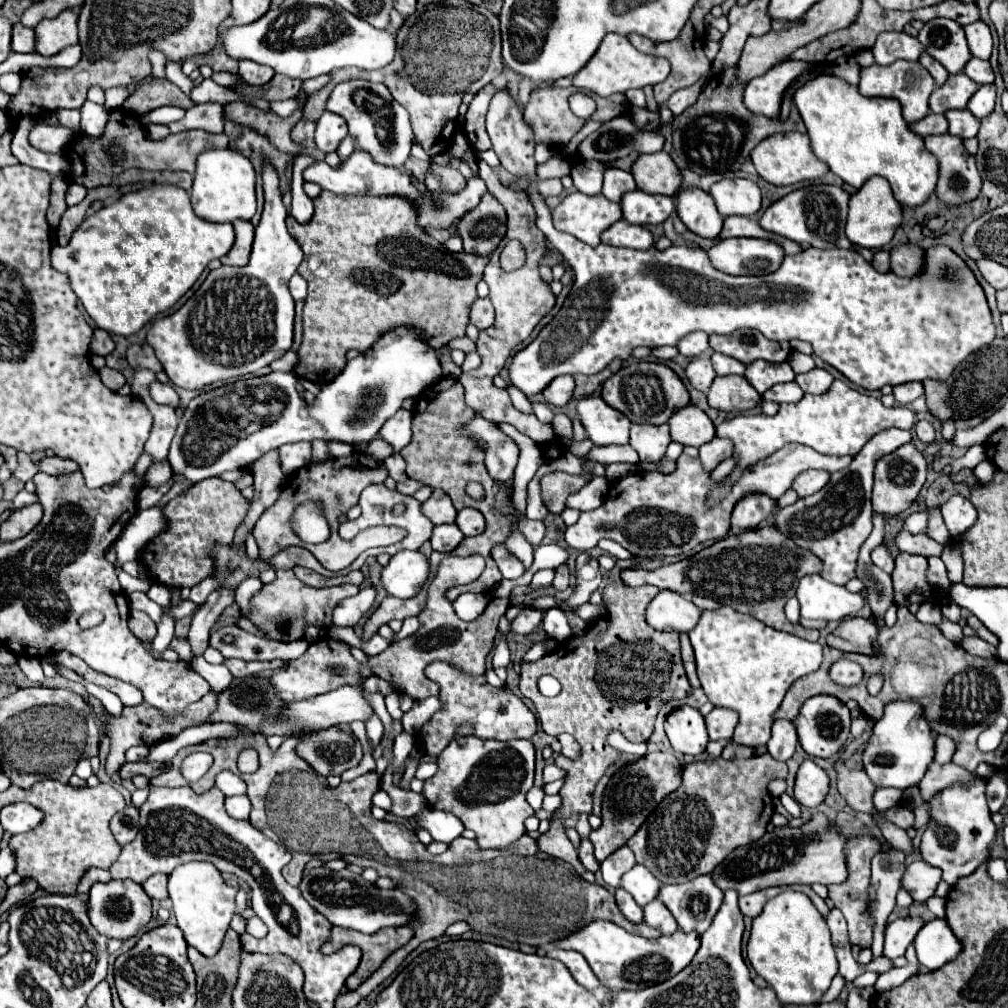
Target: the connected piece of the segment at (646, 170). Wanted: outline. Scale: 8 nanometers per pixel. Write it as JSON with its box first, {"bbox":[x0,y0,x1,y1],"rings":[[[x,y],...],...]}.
{"bbox":[632,151,682,195],"rings":[[[664,151],[640,155],[632,165],[632,175],[638,189],[658,195],[674,195],[682,183],[676,163]]]}

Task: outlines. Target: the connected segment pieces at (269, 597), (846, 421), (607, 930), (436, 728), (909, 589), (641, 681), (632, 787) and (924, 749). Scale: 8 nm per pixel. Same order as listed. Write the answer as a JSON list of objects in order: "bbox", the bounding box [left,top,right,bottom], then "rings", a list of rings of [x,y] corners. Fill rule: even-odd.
[{"bbox":[250,569,358,643],"rings":[[[290,569],[276,571],[276,581],[270,585],[264,585],[262,591],[252,599],[250,621],[258,625],[262,631],[266,631],[270,637],[288,643],[288,641],[304,637],[304,623],[312,623],[316,627],[330,627],[334,607],[342,599],[352,597],[356,593],[358,593],[358,587],[314,589],[310,585],[304,585]]]},{"bbox":[706,379,915,507],"rings":[[[838,379],[822,395],[804,395],[798,403],[780,405],[778,413],[772,417],[738,415],[734,419],[726,419],[724,423],[716,427],[716,435],[726,437],[734,443],[732,459],[736,461],[736,465],[722,483],[712,487],[712,491],[706,497],[706,505],[712,507],[712,497],[728,495],[744,471],[768,459],[786,443],[796,441],[796,443],[814,447],[816,451],[828,451],[828,455],[856,455],[878,431],[888,429],[888,427],[910,430],[914,425],[915,413],[908,407],[884,407],[880,399],[858,393],[856,389],[850,389],[846,383]]]},{"bbox":[558,921,700,989],"rings":[[[594,921],[582,931],[576,931],[574,935],[562,939],[558,947],[582,953],[594,975],[608,989],[644,989],[680,973],[694,959],[700,947],[700,937],[694,933],[676,931],[668,937],[662,935],[658,939],[644,939],[624,931],[610,921]]]},{"bbox":[418,663,538,755],"rings":[[[430,663],[426,667],[426,675],[440,683],[440,697],[444,701],[444,709],[434,713],[430,721],[424,723],[424,729],[420,729],[418,737],[424,745],[424,751],[428,755],[440,755],[440,751],[446,747],[450,737],[458,731],[460,725],[470,723],[474,727],[474,735],[480,739],[496,739],[496,741],[510,741],[510,739],[532,739],[538,721],[536,715],[526,707],[526,703],[514,695],[508,689],[492,687],[484,681],[484,677],[464,677],[456,667],[450,667],[448,663]]]},{"bbox":[891,553,940,607],"rings":[[[898,553],[896,569],[891,577],[896,607],[908,607],[910,603],[926,603],[940,601],[940,591],[932,587],[926,579],[928,561],[920,555]]]},{"bbox":[520,583,692,883],"rings":[[[608,583],[602,591],[608,613],[598,619],[598,627],[590,627],[586,635],[558,643],[552,653],[538,661],[522,663],[520,669],[520,691],[534,703],[542,729],[548,735],[570,733],[582,747],[580,759],[572,760],[561,754],[555,759],[555,765],[566,771],[564,787],[560,789],[562,805],[556,809],[550,829],[540,835],[538,845],[544,853],[570,863],[590,883],[594,881],[594,873],[580,863],[562,821],[572,815],[592,813],[594,787],[604,771],[620,759],[620,751],[608,745],[608,735],[620,731],[628,741],[646,743],[654,731],[654,719],[660,707],[670,699],[684,699],[692,693],[680,659],[678,633],[656,631],[644,619],[644,609],[656,593],[658,587],[654,585],[626,587],[622,583]],[[542,675],[554,675],[560,681],[562,691],[556,697],[544,697],[540,693],[538,679]]]},{"bbox":[590,753,682,861],"rings":[[[646,753],[636,763],[620,769],[604,791],[602,803],[602,827],[590,833],[590,841],[594,845],[594,853],[598,861],[604,861],[610,853],[620,849],[644,823],[644,819],[654,811],[656,803],[660,803],[670,791],[676,791],[682,783],[682,765],[672,753]]]},{"bbox":[862,701,934,789],"rings":[[[894,701],[886,705],[884,717],[872,727],[862,761],[864,771],[876,787],[906,789],[920,783],[930,761],[934,759],[934,735],[922,715],[922,707],[914,701]]]}]

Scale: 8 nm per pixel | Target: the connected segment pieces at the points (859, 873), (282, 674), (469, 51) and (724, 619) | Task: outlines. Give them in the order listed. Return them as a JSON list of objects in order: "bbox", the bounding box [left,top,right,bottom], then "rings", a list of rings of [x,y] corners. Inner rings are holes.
[{"bbox":[828,835,882,947],"rings":[[[850,835],[844,845],[844,859],[848,867],[848,879],[840,885],[828,887],[828,897],[834,901],[834,907],[842,911],[848,923],[848,937],[852,945],[870,947],[874,935],[874,919],[870,919],[870,903],[868,903],[868,887],[870,887],[870,859],[882,849],[882,843],[870,835]]]},{"bbox":[270,637,360,701],"rings":[[[330,637],[314,641],[302,657],[288,661],[288,665],[284,669],[280,669],[278,673],[274,673],[272,679],[270,679],[272,687],[278,691],[278,695],[284,701],[312,699],[316,695],[334,691],[334,689],[338,689],[344,683],[352,683],[354,685],[358,681],[360,681],[360,663],[354,661],[354,657],[350,653],[350,647],[346,643],[330,639]],[[334,667],[342,667],[342,671],[334,673]]]},{"bbox":[304,3,502,157],"rings":[[[462,3],[462,5],[420,5],[416,9],[414,15],[410,15],[406,19],[406,23],[402,25],[402,29],[396,33],[396,43],[398,43],[398,52],[390,65],[378,69],[378,71],[362,71],[362,69],[338,69],[332,73],[332,81],[322,87],[320,91],[312,93],[304,105],[304,117],[318,121],[320,115],[324,113],[324,103],[330,95],[330,89],[334,89],[336,83],[352,79],[352,77],[360,77],[366,81],[376,81],[376,83],[384,83],[392,97],[406,107],[408,115],[410,115],[410,125],[412,125],[412,133],[414,133],[414,143],[418,143],[430,157],[442,153],[446,149],[446,145],[452,143],[454,133],[456,133],[456,121],[458,121],[458,107],[462,103],[462,93],[468,91],[470,87],[484,87],[486,83],[490,83],[496,75],[500,75],[502,71],[502,59],[500,59],[500,23],[498,17],[494,13],[490,13],[486,7],[482,5],[470,5],[470,3]],[[396,73],[402,73],[402,79],[396,79]]]},{"bbox":[688,607,822,749],"rings":[[[732,607],[702,611],[698,625],[688,635],[696,655],[700,687],[714,707],[726,707],[738,713],[740,721],[732,739],[752,749],[768,743],[774,713],[778,711],[790,685],[816,671],[822,663],[820,643],[762,625],[758,619],[742,615]]]}]

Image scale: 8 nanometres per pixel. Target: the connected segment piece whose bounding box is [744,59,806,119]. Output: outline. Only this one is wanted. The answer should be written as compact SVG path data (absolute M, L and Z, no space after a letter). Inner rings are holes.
M784 61L778 67L772 67L766 75L756 77L744 87L744 105L756 115L766 117L778 117L780 103L782 103L782 91L790 85L792 79L796 79L804 71L804 61Z

